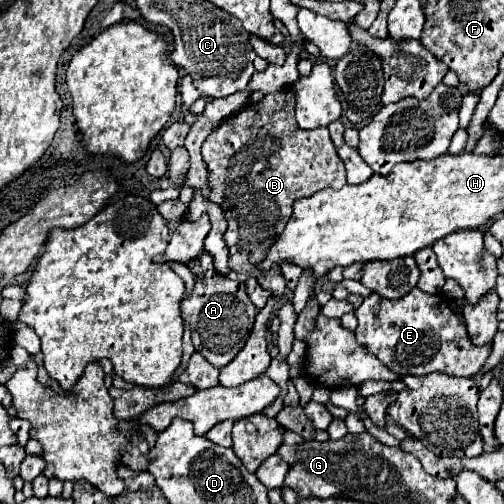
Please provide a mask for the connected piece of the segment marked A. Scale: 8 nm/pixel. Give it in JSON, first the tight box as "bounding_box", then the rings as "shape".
{"bounding_box":[181,253,257,369],"shape":[[[203,253],[199,257],[199,263],[203,263],[205,277],[197,279],[193,293],[181,301],[181,313],[183,313],[183,319],[189,321],[191,325],[195,351],[201,353],[211,365],[221,369],[227,363],[231,363],[247,343],[257,311],[255,311],[255,305],[247,299],[245,283],[233,281],[229,277],[221,277],[213,269],[213,259],[209,253]]]}

